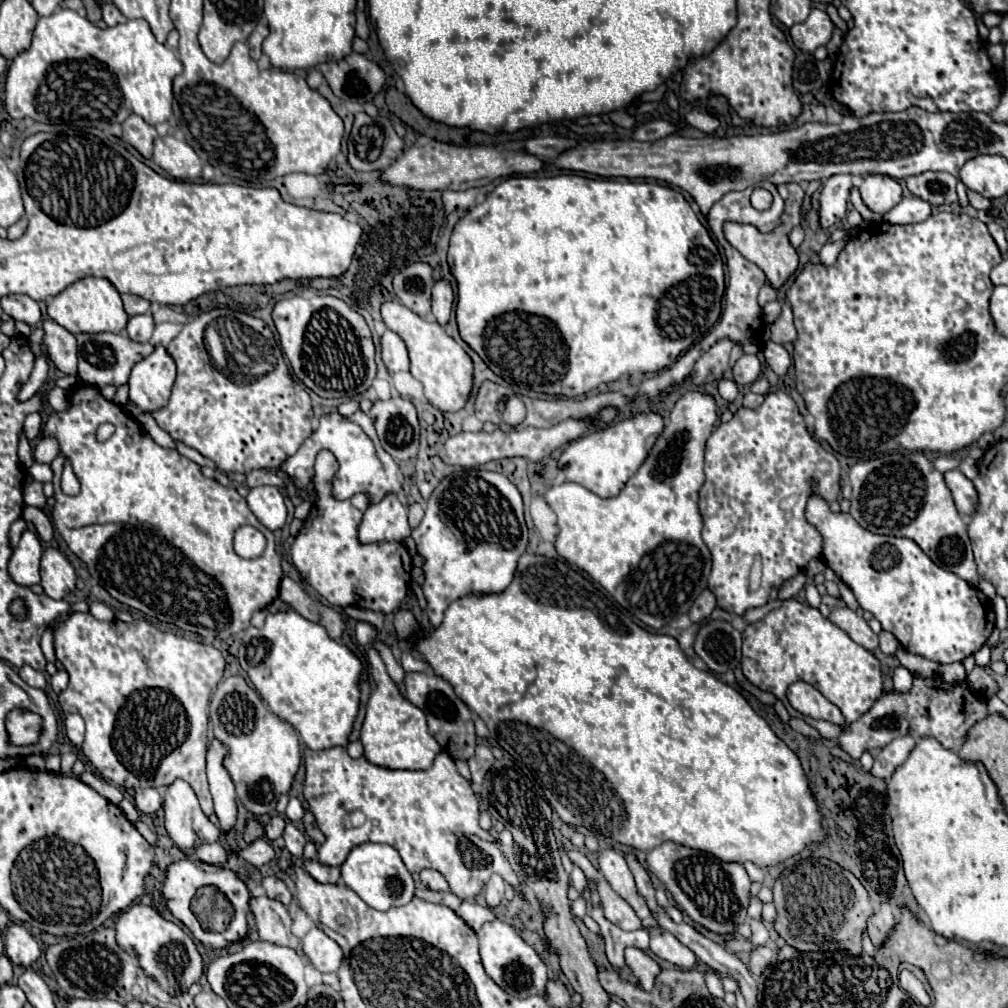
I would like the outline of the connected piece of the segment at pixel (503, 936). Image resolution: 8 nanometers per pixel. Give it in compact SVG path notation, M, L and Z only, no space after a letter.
M504 921L484 923L476 935L480 943L482 965L498 987L502 987L508 995L518 997L518 999L532 997L532 995L546 995L548 973L546 973L544 961L508 923Z

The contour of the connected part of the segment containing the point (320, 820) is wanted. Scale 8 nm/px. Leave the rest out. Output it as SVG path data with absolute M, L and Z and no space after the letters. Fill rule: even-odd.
M346 747L324 751L306 749L306 783L304 799L312 811L318 829L326 841L318 849L322 865L342 865L344 857L362 843L392 845L410 871L426 867L440 871L452 893L462 899L474 899L492 873L504 871L504 855L500 849L480 849L480 841L492 843L492 835L478 825L478 799L470 783L460 777L452 757L438 753L426 771L390 771L368 763L364 757L352 759ZM362 811L366 821L362 827L350 823L350 813Z

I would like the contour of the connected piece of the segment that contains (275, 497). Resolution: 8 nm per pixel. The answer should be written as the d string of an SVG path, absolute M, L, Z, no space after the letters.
M260 485L250 489L248 497L248 507L252 509L252 513L256 515L256 519L270 531L282 529L286 525L286 505L284 505L284 497L278 491L278 487L270 487L270 485Z

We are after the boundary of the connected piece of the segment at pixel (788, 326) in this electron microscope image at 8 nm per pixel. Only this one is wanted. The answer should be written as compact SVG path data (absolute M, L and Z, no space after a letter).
M788 301L782 303L782 315L772 323L772 341L784 347L790 347L796 341L796 327L792 323L792 307L786 307Z

